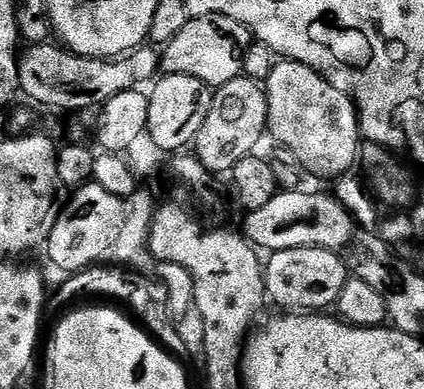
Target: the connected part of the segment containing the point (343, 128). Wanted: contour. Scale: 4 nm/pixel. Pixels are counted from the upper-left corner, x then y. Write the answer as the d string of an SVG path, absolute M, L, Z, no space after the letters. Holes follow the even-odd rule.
M306 64L283 66L273 66L264 83L269 134L277 144L290 149L298 165L309 174L330 179L335 173L351 172L357 166L362 146L361 125L353 98L344 92L335 93L335 87L318 72L309 72ZM300 72L309 72L309 79L318 85L302 85Z

